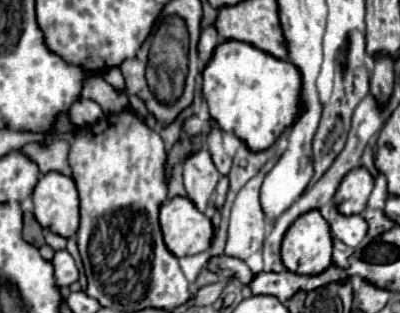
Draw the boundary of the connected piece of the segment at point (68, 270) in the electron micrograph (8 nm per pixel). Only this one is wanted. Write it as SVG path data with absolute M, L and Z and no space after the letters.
M56 251L52 265L54 265L54 277L58 287L68 287L70 283L78 281L78 267L68 251Z

